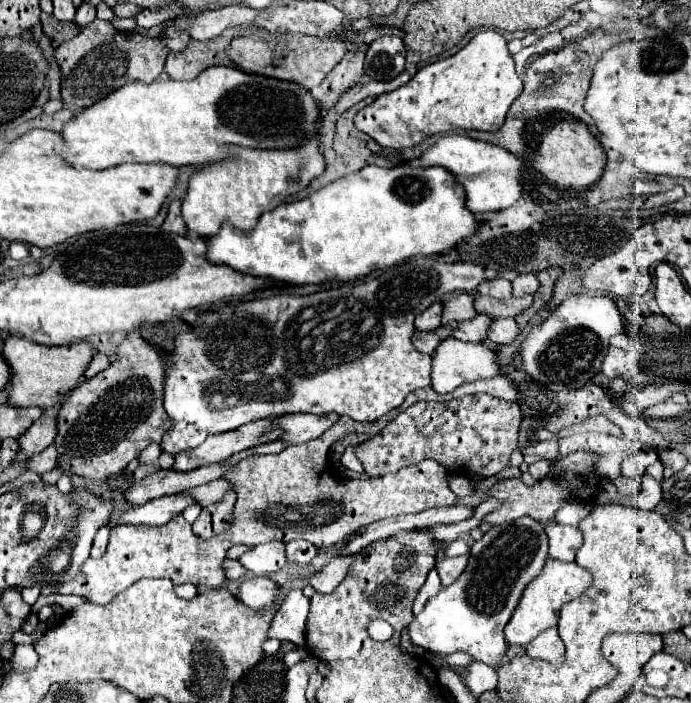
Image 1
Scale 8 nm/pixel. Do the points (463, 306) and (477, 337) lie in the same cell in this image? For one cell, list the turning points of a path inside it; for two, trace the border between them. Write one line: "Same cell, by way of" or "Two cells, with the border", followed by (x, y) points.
Two cells, with the border (457, 323), (461, 321), (466, 321), (467, 319), (474, 319), (478, 314)

